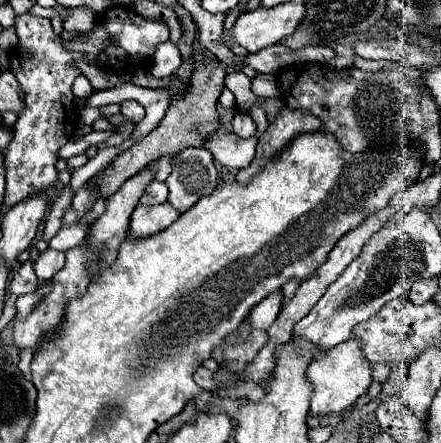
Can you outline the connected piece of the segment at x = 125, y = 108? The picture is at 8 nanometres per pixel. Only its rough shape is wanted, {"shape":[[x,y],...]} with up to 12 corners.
{"shape":[[136,100],[120,104],[120,112],[140,122],[144,118],[144,108]]}

